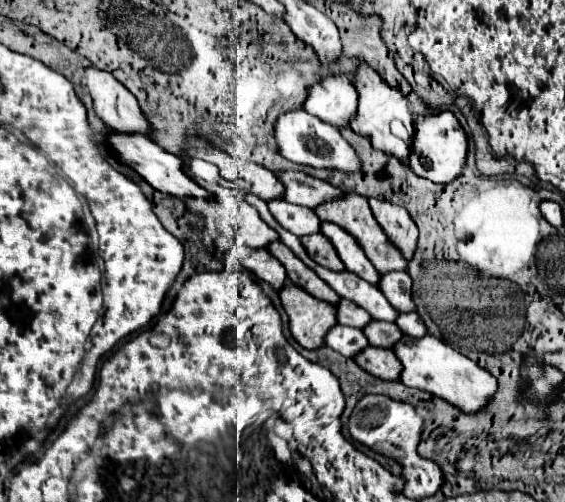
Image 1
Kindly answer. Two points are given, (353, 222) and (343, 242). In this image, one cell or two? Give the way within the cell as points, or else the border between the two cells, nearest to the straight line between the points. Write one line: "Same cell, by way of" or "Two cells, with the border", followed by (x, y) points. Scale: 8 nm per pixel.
Two cells, with the border (321, 221), (330, 221), (330, 224), (337, 224), (340, 228), (345, 229), (346, 232), (351, 233), (363, 248), (367, 259), (371, 261), (374, 268)

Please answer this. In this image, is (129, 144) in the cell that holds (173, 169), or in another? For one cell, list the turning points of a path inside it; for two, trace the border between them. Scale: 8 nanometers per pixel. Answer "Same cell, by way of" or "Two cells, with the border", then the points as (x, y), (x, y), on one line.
Same cell, by way of (164, 160), (138, 154)

